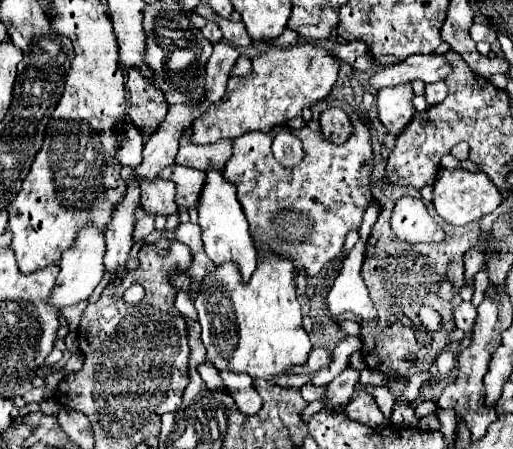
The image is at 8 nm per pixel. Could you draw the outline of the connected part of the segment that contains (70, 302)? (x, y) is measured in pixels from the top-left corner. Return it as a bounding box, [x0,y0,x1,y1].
[48,224,106,312]

